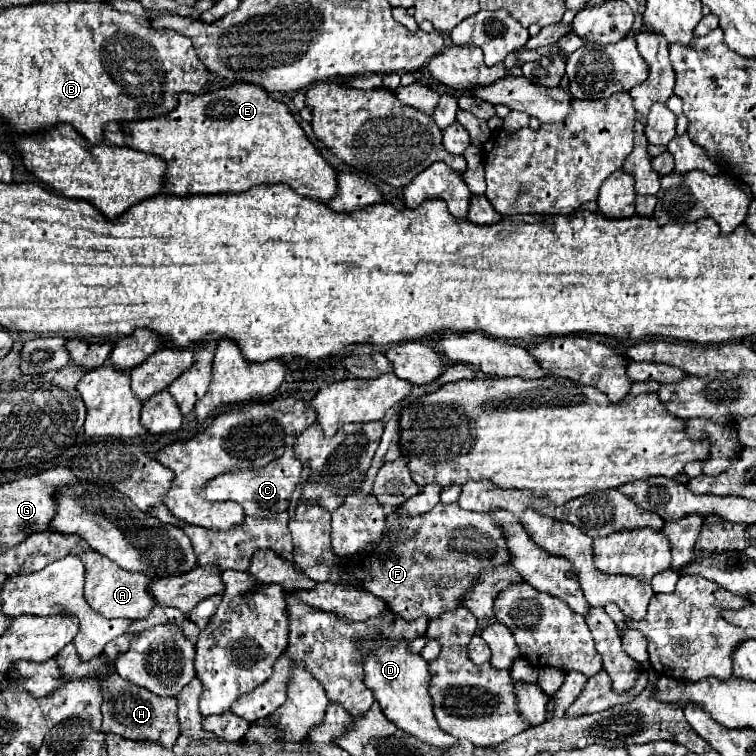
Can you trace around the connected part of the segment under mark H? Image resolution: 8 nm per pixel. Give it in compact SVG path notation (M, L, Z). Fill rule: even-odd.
M68 644L56 658L60 674L64 680L82 680L82 678L96 678L102 686L102 716L104 716L104 732L116 732L130 740L154 740L160 742L164 748L172 748L178 734L180 724L176 722L176 698L160 698L132 682L126 682L116 674L114 668L106 664L104 654L84 662L80 660L74 644Z

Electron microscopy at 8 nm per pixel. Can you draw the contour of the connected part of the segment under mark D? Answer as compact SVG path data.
M380 638L378 642L382 646L374 648L372 654L368 654L364 660L364 684L372 690L386 718L408 734L420 738L422 742L444 748L454 746L458 738L442 734L432 714L432 700L428 698L428 662L420 654L412 654L408 642L398 642L394 646L388 646L384 638Z

